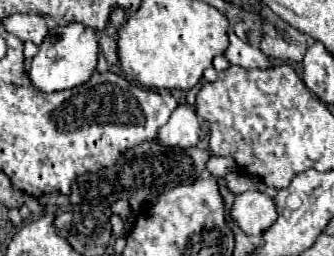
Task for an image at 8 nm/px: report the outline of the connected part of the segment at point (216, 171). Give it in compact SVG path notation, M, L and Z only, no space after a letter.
M211 157L207 171L209 171L213 177L221 179L221 177L225 177L227 173L237 171L237 163L235 163L233 157Z

